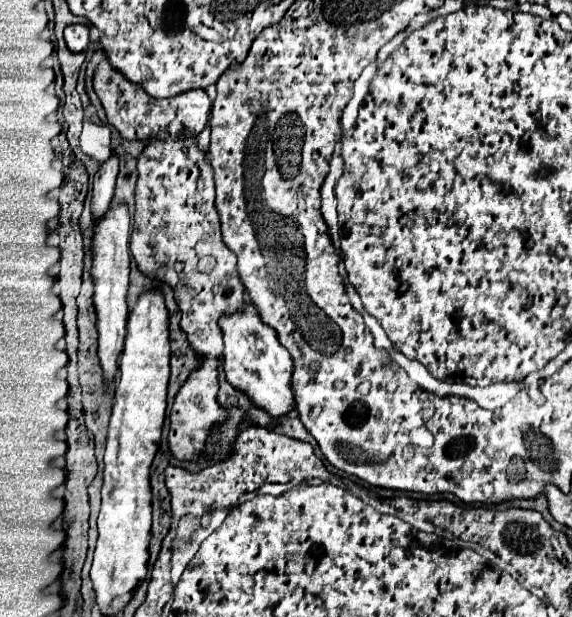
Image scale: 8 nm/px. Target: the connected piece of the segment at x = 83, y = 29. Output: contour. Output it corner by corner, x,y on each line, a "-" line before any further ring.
84,24
66,26
66,30
64,30
64,42
66,42
68,50
82,52
90,44
90,30
88,30
88,26
84,26

